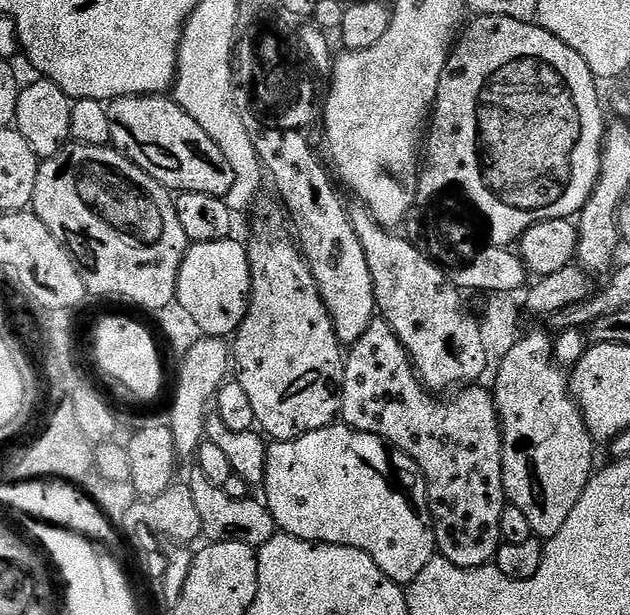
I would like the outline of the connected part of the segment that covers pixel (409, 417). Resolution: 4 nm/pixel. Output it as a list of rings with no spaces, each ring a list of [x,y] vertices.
[[[376,319],[365,335],[346,350],[343,366],[342,424],[369,435],[377,435],[388,446],[401,450],[417,463],[427,484],[427,502],[435,524],[438,552],[458,569],[481,569],[492,564],[501,544],[501,515],[509,504],[503,486],[503,430],[495,410],[492,390],[463,387],[454,394],[455,401],[438,401],[425,388],[411,364],[401,339],[389,323]]]

